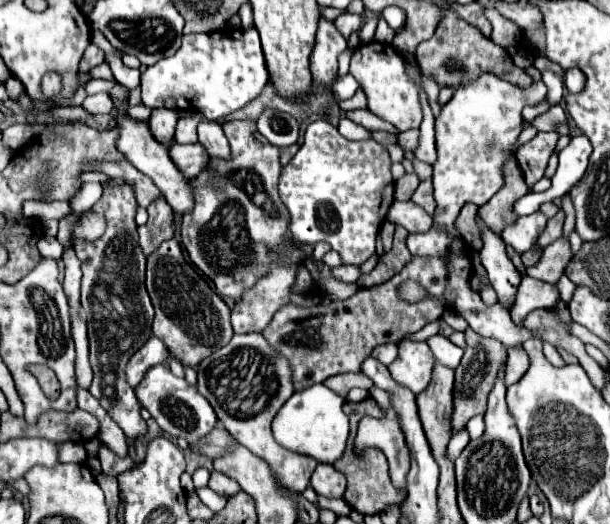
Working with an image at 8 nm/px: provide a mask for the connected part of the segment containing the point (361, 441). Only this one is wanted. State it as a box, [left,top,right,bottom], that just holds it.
[355,388,411,490]

